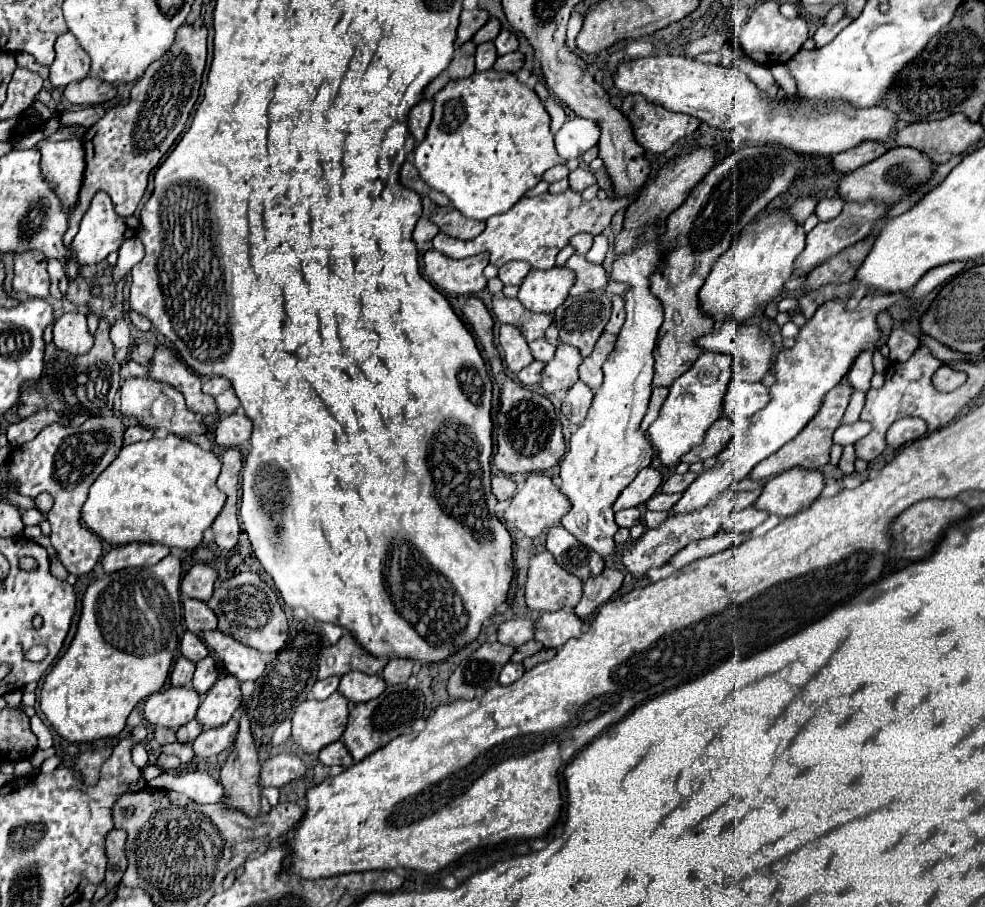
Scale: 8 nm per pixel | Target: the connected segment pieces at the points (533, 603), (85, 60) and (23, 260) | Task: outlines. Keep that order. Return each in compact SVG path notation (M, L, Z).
M551 552L535 554L529 562L529 572L525 580L525 604L529 610L537 612L551 612L551 610L573 610L581 600L583 584L577 576L565 572L551 556Z
M65 32L57 38L55 54L55 62L49 66L49 82L55 88L65 88L71 82L87 78L91 60L71 32Z
M21 252L15 256L13 290L31 298L49 296L47 262L45 256L41 256L41 252Z

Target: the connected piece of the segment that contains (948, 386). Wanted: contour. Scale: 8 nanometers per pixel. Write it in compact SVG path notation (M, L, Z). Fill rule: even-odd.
M941 366L941 368L937 368L937 372L933 374L933 386L935 386L937 390L943 390L943 392L955 390L955 388L959 388L963 382L965 382L965 374L959 372L959 370L953 370L951 366Z

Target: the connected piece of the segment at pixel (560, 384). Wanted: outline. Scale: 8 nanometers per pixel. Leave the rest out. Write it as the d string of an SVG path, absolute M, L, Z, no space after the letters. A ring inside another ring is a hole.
M559 344L557 350L555 350L555 356L551 362L545 364L541 376L541 388L547 392L547 394L559 394L559 392L565 392L569 390L577 380L577 368L581 364L581 354L577 348L573 346L565 346L565 344Z

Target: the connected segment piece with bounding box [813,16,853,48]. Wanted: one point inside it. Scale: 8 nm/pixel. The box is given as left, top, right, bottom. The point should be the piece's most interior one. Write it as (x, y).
(826, 33)

